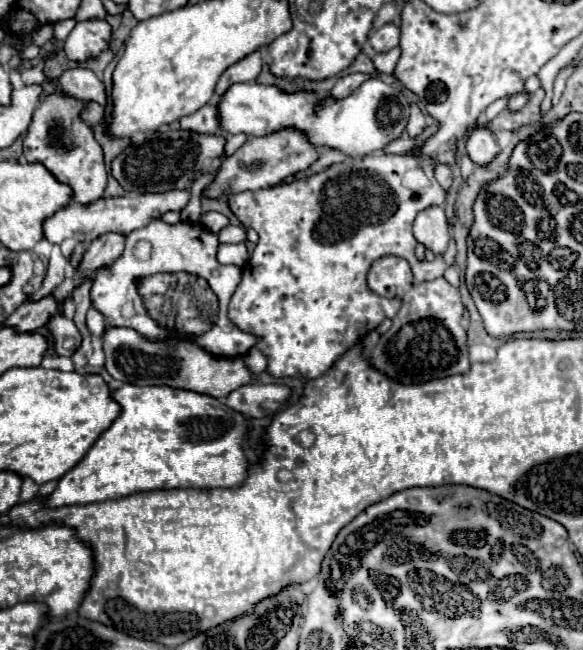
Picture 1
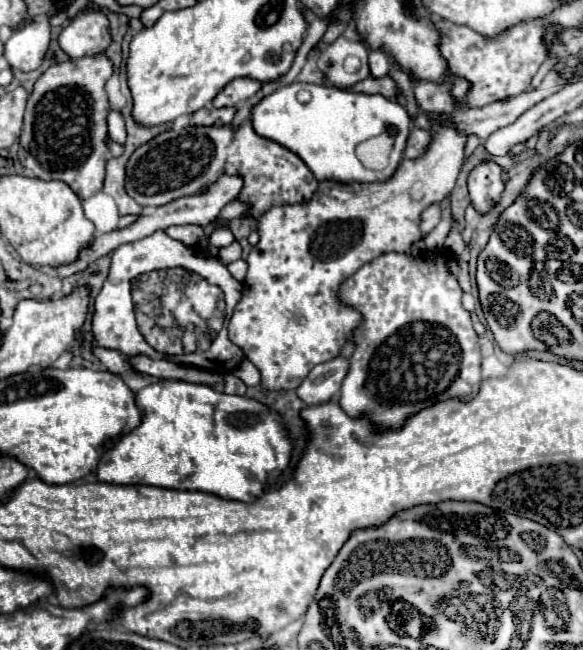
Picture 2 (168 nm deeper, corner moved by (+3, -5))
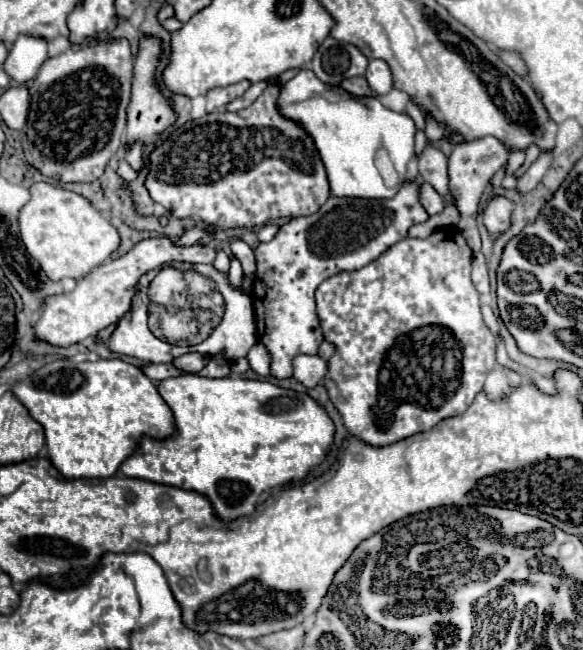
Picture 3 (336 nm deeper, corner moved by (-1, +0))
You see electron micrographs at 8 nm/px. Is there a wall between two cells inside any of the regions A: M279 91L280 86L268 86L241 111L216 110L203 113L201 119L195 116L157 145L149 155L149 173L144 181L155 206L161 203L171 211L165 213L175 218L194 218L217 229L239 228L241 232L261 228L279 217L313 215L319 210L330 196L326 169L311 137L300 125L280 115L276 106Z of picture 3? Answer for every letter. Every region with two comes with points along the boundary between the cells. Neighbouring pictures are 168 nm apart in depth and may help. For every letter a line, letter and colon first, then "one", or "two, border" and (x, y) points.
A: one

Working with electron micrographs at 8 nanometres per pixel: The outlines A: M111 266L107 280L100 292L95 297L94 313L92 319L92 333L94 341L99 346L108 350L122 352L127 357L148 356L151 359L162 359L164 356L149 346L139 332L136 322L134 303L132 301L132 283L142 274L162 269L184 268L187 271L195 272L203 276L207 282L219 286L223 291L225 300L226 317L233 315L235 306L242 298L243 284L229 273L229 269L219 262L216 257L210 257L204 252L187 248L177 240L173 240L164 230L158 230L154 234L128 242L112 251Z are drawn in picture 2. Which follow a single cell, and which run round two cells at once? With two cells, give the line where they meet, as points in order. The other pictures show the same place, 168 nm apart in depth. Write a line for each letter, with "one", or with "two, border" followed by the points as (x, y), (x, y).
A: one

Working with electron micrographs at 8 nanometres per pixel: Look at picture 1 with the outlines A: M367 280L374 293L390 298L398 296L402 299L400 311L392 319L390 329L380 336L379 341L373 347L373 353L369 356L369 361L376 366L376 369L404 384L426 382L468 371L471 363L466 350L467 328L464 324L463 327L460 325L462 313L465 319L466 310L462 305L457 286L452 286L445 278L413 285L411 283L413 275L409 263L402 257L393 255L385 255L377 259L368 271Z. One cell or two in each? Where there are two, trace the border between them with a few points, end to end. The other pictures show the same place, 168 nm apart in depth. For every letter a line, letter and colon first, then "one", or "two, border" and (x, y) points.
A: one

